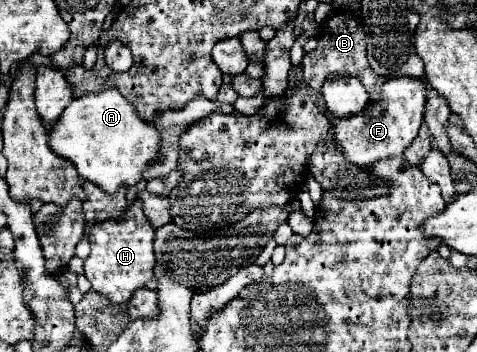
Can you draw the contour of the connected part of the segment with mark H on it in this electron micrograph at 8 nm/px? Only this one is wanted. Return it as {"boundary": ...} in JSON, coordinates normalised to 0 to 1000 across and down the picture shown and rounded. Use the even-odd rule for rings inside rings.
{"boundary":[[[294,565],[273,577],[252,622],[205,634],[189,656],[184,685],[193,713],[176,741],[176,781],[193,804],[193,821],[222,838],[235,861],[268,861],[285,821],[298,821],[323,793],[323,645],[306,622]]]}

